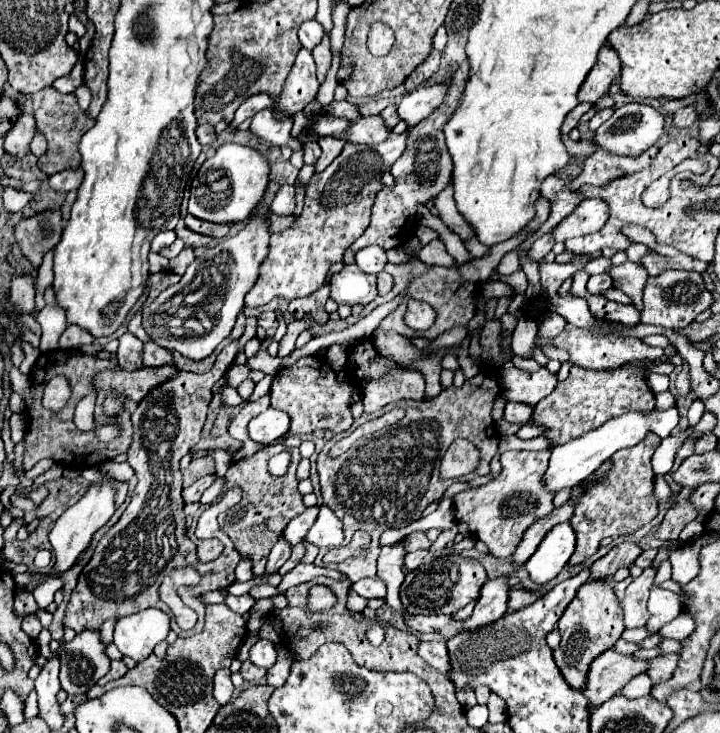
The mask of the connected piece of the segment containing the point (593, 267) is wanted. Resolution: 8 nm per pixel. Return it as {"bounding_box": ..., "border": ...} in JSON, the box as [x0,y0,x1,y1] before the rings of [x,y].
{"bounding_box":[582,258,612,274],"border":[[[594,258],[594,260],[590,260],[582,270],[586,270],[588,274],[602,274],[606,268],[610,268],[612,266],[612,262],[610,262],[610,258]]]}

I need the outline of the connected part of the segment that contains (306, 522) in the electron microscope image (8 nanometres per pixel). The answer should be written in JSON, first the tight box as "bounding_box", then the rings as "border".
{"bounding_box":[284,504,320,546],"border":[[[316,504],[316,506],[310,506],[310,508],[306,508],[302,514],[298,514],[296,518],[292,518],[292,522],[288,522],[288,526],[286,526],[286,530],[284,530],[284,536],[286,536],[286,540],[288,540],[292,546],[304,540],[306,532],[310,530],[310,526],[312,526],[312,524],[316,522],[316,518],[318,518],[318,510],[320,510],[318,504]]]}

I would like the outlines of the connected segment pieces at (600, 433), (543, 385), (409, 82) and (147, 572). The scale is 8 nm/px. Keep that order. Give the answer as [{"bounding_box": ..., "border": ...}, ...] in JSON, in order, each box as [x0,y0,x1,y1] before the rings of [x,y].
[{"bounding_box":[542,408,678,494],"border":[[[668,408],[668,410],[652,410],[650,414],[642,414],[642,412],[628,412],[628,414],[622,414],[618,418],[612,418],[610,422],[606,422],[604,426],[596,428],[596,430],[590,430],[586,434],[582,434],[580,438],[572,440],[572,442],[566,442],[562,446],[556,446],[552,448],[552,456],[550,456],[550,466],[542,478],[542,486],[556,494],[564,488],[572,488],[580,482],[584,482],[588,478],[588,474],[596,472],[598,466],[602,462],[606,462],[616,450],[620,448],[628,448],[628,446],[634,446],[636,442],[640,442],[650,430],[654,434],[658,434],[660,438],[666,438],[670,436],[670,432],[678,426],[678,408]]]},{"bounding_box":[498,362,558,406],"border":[[[510,362],[502,366],[500,376],[498,376],[502,398],[524,402],[530,406],[546,398],[554,390],[556,382],[558,382],[556,374],[548,372],[546,368],[540,368],[536,372],[524,372],[524,370],[514,368]]]},{"bounding_box":[404,50,440,92],"border":[[[432,50],[432,54],[406,78],[406,82],[404,82],[404,84],[406,84],[406,90],[412,92],[412,90],[416,90],[418,86],[422,86],[432,74],[436,74],[438,66],[440,66],[440,52]]]},{"bounding_box":[64,339,239,636],"border":[[[239,339],[232,340],[228,346],[224,346],[212,370],[206,374],[176,370],[176,374],[170,380],[152,388],[146,394],[146,398],[138,404],[138,408],[132,412],[134,436],[126,454],[128,464],[134,468],[138,476],[138,484],[128,508],[122,512],[120,520],[100,538],[90,562],[84,566],[76,588],[72,590],[70,604],[64,612],[64,626],[72,628],[76,634],[84,630],[98,630],[102,622],[110,618],[118,620],[144,608],[164,610],[172,618],[172,630],[178,636],[194,636],[202,632],[204,608],[198,610],[196,626],[184,632],[174,622],[170,608],[160,600],[158,588],[170,574],[170,570],[198,564],[196,544],[192,544],[192,540],[186,534],[186,518],[182,512],[182,472],[178,468],[178,462],[192,450],[192,446],[198,444],[208,404],[212,400],[212,388],[232,366],[238,347]]]}]

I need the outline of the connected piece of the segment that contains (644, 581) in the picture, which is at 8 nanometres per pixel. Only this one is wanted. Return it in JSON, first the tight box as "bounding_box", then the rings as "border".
{"bounding_box":[622,568,654,628],"border":[[[646,568],[632,584],[626,588],[626,598],[622,600],[624,606],[624,624],[626,628],[642,628],[648,620],[648,590],[654,582],[654,568]]]}

